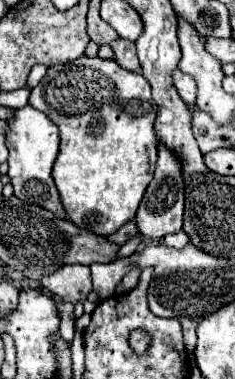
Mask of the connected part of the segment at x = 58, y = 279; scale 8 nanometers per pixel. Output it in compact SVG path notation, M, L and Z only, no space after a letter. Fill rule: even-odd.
M65 264L53 274L41 278L41 284L65 302L79 302L91 292L91 270L83 264Z

